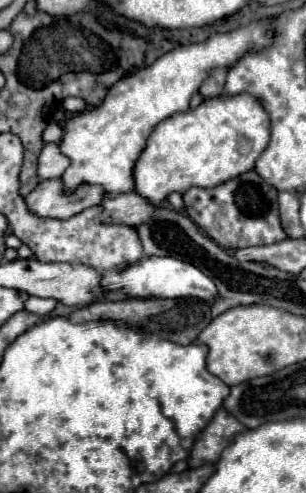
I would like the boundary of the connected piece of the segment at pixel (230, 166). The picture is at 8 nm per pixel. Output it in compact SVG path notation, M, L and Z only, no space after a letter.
M251 95L213 97L187 113L163 119L149 135L133 167L131 193L151 205L167 205L171 193L185 193L189 187L217 187L245 171L251 171L257 157L269 143L269 115Z

